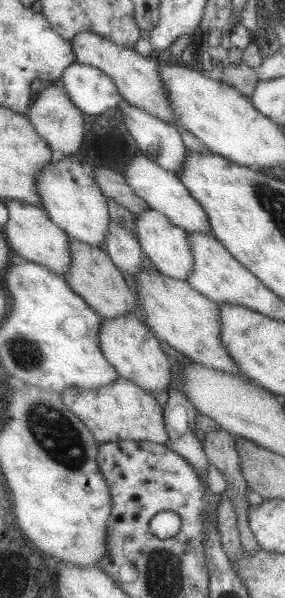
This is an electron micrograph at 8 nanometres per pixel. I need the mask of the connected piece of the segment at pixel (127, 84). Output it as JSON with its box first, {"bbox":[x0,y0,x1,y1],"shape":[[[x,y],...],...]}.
{"bbox":[73,32,177,126],"shape":[[[79,32],[79,36],[73,40],[73,45],[75,45],[78,61],[101,68],[101,70],[109,73],[109,76],[112,76],[113,80],[116,80],[123,97],[130,104],[150,114],[157,115],[163,122],[177,126],[176,122],[174,122],[174,109],[168,97],[165,81],[161,79],[159,60],[155,62],[153,56],[143,56],[136,48],[121,46],[121,44],[117,44],[117,42],[101,36],[97,32]]]}

